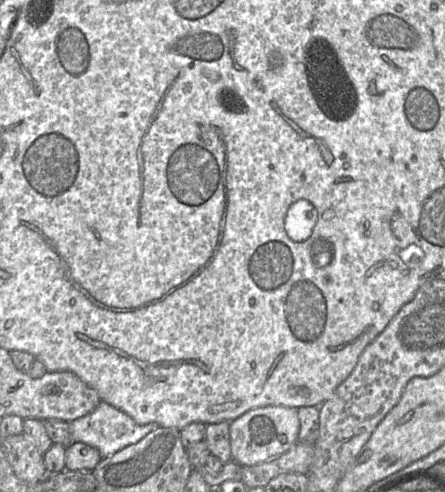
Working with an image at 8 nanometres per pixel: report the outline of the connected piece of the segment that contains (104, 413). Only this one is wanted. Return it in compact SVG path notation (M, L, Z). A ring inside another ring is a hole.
M103 401L91 413L69 422L69 426L73 443L82 442L96 448L102 459L139 442L160 427L157 423L139 425L128 414Z

